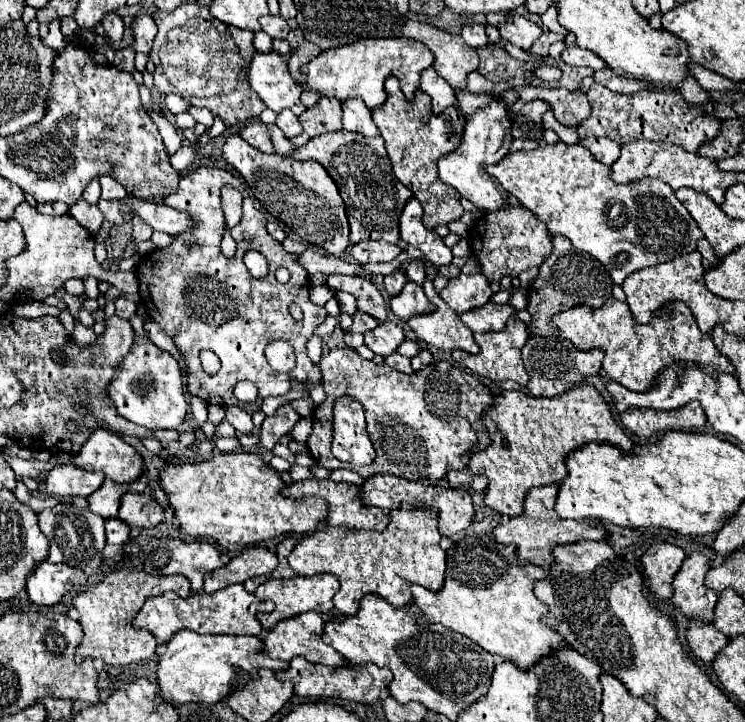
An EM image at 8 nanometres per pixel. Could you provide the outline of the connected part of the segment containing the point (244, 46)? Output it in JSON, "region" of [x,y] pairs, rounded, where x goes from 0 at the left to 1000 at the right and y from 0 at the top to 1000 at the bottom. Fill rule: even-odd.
{"region":[[[247,4],[226,21],[209,15],[204,26],[212,37],[212,48],[201,71],[201,84],[209,90],[207,118],[217,132],[236,129],[255,145],[277,148],[287,162],[298,165],[303,176],[341,165],[357,151],[330,112],[333,82],[344,73],[338,43],[293,32],[285,26],[279,10],[268,10],[266,4]]]}

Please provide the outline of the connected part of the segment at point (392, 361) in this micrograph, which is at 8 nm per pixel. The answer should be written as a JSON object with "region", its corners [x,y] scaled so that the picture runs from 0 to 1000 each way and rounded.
{"region":[[[529,489],[523,494],[518,494],[518,506],[523,506],[526,511],[532,514],[540,514],[540,517],[553,517],[553,506],[550,506],[550,497],[537,492],[537,489]]]}

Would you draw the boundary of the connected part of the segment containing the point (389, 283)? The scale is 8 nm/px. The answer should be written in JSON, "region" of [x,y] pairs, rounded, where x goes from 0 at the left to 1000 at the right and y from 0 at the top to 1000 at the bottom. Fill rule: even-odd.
{"region":[[[532,375],[532,378],[515,384],[515,400],[518,400],[518,406],[521,406],[523,411],[529,411],[529,409],[534,409],[534,406],[540,403],[540,398],[545,395],[545,389],[548,389],[548,386],[545,386],[537,375]]]}

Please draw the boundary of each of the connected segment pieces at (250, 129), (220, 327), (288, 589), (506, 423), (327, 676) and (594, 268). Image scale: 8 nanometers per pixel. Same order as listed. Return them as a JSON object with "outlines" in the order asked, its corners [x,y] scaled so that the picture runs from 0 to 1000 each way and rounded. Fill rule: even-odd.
{"outlines":[[[[338,170],[338,173],[328,176],[322,181],[322,190],[328,195],[333,195],[338,204],[349,206],[352,212],[368,212],[365,195],[362,195],[362,184],[360,184],[360,179],[357,179],[354,170]]],[[[266,231],[260,237],[243,242],[239,265],[231,267],[228,273],[220,276],[223,284],[228,287],[236,287],[242,292],[252,292],[260,303],[268,303],[268,320],[255,320],[252,325],[236,325],[234,328],[234,337],[217,348],[209,348],[209,350],[199,350],[191,356],[183,378],[185,378],[185,389],[188,389],[188,411],[199,428],[199,436],[204,445],[209,445],[220,458],[223,464],[231,467],[231,472],[236,475],[239,486],[244,489],[247,500],[250,500],[250,514],[252,514],[252,542],[255,547],[260,550],[268,550],[274,553],[279,561],[298,561],[298,564],[322,564],[333,572],[341,572],[341,564],[349,564],[344,558],[338,561],[330,561],[330,558],[322,558],[317,550],[314,550],[314,536],[319,528],[338,528],[346,533],[346,558],[357,550],[373,550],[373,547],[381,547],[389,542],[389,517],[370,517],[360,503],[357,503],[357,494],[354,494],[354,481],[362,475],[362,472],[370,472],[370,470],[379,470],[379,472],[387,472],[392,481],[395,481],[395,489],[397,489],[397,508],[392,511],[392,525],[397,528],[416,528],[416,533],[427,530],[430,528],[430,511],[424,506],[419,506],[416,494],[411,492],[411,472],[419,467],[419,458],[438,442],[438,428],[435,425],[427,425],[416,417],[416,386],[413,386],[413,378],[408,375],[408,370],[400,364],[397,353],[392,350],[384,350],[379,345],[379,339],[373,334],[368,334],[360,320],[357,320],[357,301],[341,287],[341,278],[333,273],[333,267],[328,265],[328,259],[322,256],[325,251],[311,242],[309,237],[303,234],[293,234],[293,231]],[[301,256],[311,256],[317,259],[319,265],[325,265],[328,270],[328,281],[325,281],[325,306],[322,312],[311,314],[309,323],[317,334],[317,356],[314,359],[303,359],[298,350],[295,350],[295,334],[298,334],[298,325],[301,325],[301,295],[298,295],[298,287],[295,287],[295,262]],[[333,320],[338,325],[338,334],[336,337],[328,337],[325,334],[325,323]],[[330,348],[346,348],[357,356],[360,361],[360,381],[354,386],[344,386],[336,381],[336,375],[330,373],[325,356]],[[373,370],[384,370],[389,375],[389,389],[387,392],[373,392],[373,386],[368,384],[368,375]],[[387,422],[403,422],[408,428],[408,442],[400,447],[395,445],[395,439],[387,434]],[[271,483],[282,483],[287,486],[293,494],[295,494],[295,514],[290,519],[279,519],[271,506],[268,506],[268,486]]],[[[435,794],[435,796],[424,796],[424,799],[392,799],[392,802],[384,802],[384,805],[373,805],[373,802],[360,802],[354,810],[346,813],[346,827],[349,830],[362,830],[368,832],[370,843],[365,849],[349,849],[346,852],[346,860],[352,863],[352,868],[357,874],[368,871],[370,863],[381,860],[381,857],[389,857],[395,852],[403,852],[408,846],[432,846],[432,849],[440,849],[446,846],[446,827],[448,821],[454,819],[454,802],[443,794]]],[[[781,533],[776,539],[768,539],[762,544],[738,550],[738,553],[725,553],[725,550],[706,550],[701,542],[677,542],[663,550],[663,561],[650,572],[650,589],[660,605],[660,614],[655,622],[642,625],[634,630],[628,650],[634,655],[647,655],[655,661],[658,672],[652,677],[652,702],[671,713],[682,716],[695,716],[703,708],[703,688],[714,675],[736,672],[754,666],[762,658],[760,650],[760,633],[781,619],[784,614],[816,614],[824,619],[832,619],[835,625],[848,625],[848,611],[846,605],[830,591],[824,583],[819,564],[808,553],[808,547],[795,536],[795,533]]],[[[397,910],[389,916],[389,924],[381,929],[381,938],[395,946],[395,960],[403,965],[456,965],[464,971],[478,971],[489,976],[507,974],[521,954],[526,943],[526,929],[521,924],[505,924],[505,921],[481,921],[481,924],[435,924],[435,921],[419,921],[405,910]]],[[[744,325],[741,337],[744,337],[741,353],[725,367],[719,386],[709,400],[706,428],[714,436],[714,447],[709,453],[714,464],[749,464],[749,456],[741,447],[741,439],[746,434],[768,428],[773,422],[808,425],[821,411],[824,392],[819,392],[819,381],[805,361],[797,364],[795,353],[776,350],[754,325]]]]}

